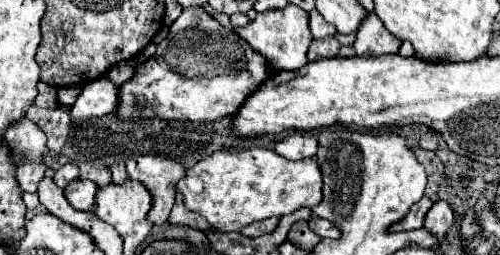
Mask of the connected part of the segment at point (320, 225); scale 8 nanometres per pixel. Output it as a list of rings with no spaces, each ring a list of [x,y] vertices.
[[[313,217],[309,221],[309,229],[313,233],[317,233],[319,237],[329,237],[329,239],[337,239],[339,237],[339,229],[335,225],[331,225],[327,219],[319,219],[319,217]]]

